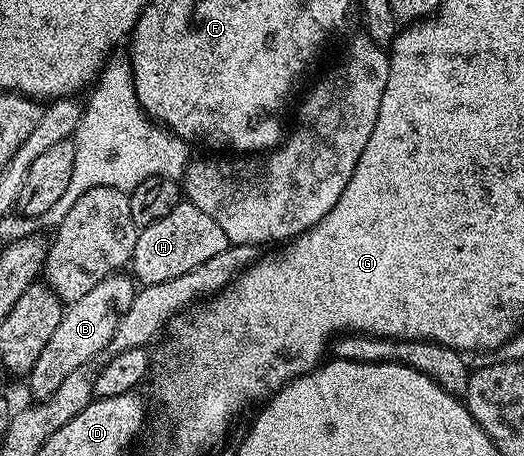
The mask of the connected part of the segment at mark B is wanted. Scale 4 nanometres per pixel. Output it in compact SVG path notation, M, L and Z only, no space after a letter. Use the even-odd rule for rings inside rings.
M127 272L113 273L99 282L83 298L72 301L61 315L59 326L47 346L43 348L35 366L29 372L27 383L36 401L42 401L59 390L59 385L75 370L91 364L91 360L108 349L119 319L130 309L137 293L134 277Z

